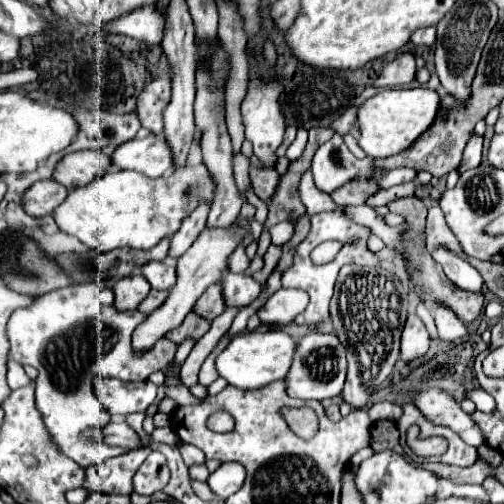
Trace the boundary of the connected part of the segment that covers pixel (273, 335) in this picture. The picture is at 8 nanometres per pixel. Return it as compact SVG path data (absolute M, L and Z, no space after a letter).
M253 331L253 333L239 333L227 345L227 349L217 357L215 367L223 379L239 389L261 389L273 381L281 381L287 377L291 363L295 359L297 339L287 335L285 331Z

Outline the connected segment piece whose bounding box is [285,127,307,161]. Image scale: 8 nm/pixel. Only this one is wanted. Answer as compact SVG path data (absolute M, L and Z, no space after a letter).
M299 127L297 129L297 137L295 137L295 141L289 145L289 149L287 149L287 159L297 159L301 153L303 153L303 149L305 149L305 143L307 143L307 129L303 129L303 127Z

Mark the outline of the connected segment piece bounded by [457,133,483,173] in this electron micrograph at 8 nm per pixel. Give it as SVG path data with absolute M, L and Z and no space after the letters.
M471 133L471 137L467 141L467 147L465 147L465 153L463 153L463 161L457 167L457 171L465 173L467 169L477 167L481 163L481 155L483 155L483 135Z

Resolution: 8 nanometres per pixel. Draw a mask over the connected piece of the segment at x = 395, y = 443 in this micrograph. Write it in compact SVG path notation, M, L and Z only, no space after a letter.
M393 421L373 423L373 427L371 427L371 447L375 451L393 449L397 453L403 453L401 445L399 445L399 431L397 431Z

